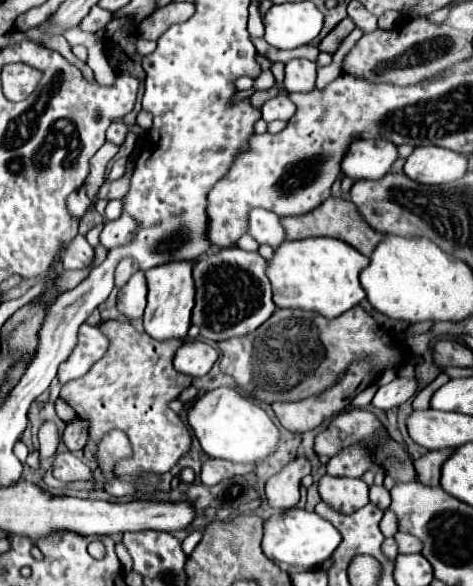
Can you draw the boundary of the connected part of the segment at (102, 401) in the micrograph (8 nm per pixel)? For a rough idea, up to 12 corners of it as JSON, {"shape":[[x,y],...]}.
{"shape":[[130,322],[60,398],[88,422],[84,458],[106,432],[134,456],[114,474],[164,474],[192,446],[170,408],[192,384],[182,342]]}

